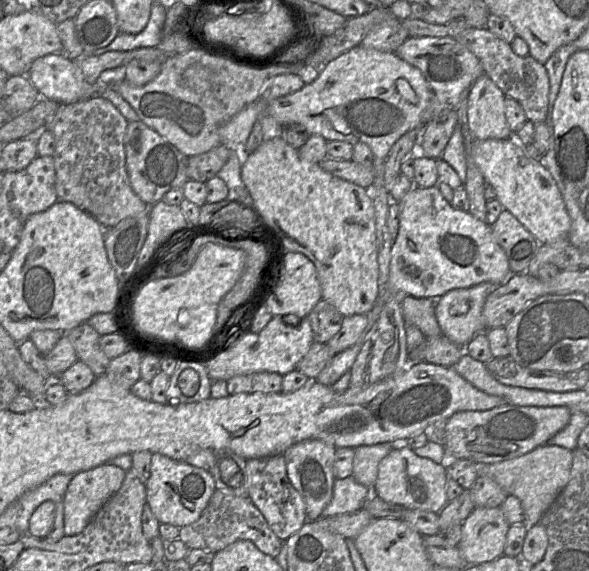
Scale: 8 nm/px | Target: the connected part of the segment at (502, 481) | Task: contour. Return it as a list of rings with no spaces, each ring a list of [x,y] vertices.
[[[545,443],[516,458],[491,464],[474,463],[474,465],[478,477],[492,479],[507,495],[513,495],[520,500],[524,511],[524,524],[530,527],[540,522],[544,513],[568,484],[572,463],[572,451]]]

